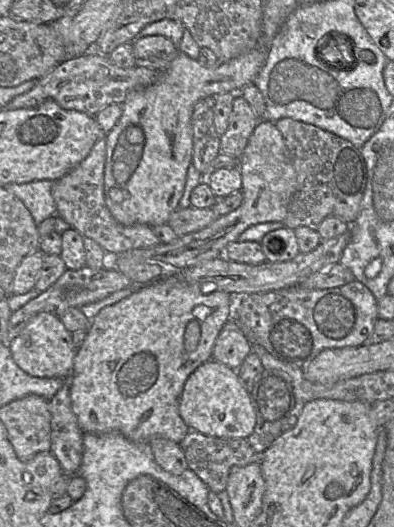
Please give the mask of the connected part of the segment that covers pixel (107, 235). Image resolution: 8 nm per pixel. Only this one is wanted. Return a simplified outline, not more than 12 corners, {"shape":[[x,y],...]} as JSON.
{"shape":[[105,136],[54,182],[56,215],[108,256],[153,247],[105,204]]}

